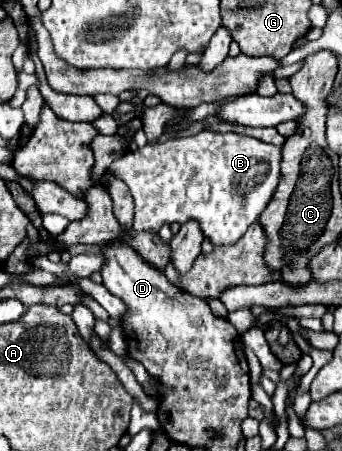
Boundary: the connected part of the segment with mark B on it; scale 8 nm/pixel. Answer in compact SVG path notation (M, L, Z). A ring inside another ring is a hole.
M210 129L200 131L192 137L174 137L164 143L146 145L138 151L128 151L124 157L116 159L108 171L118 175L130 187L134 197L134 231L158 231L162 223L186 223L188 219L196 219L204 231L204 235L214 245L230 245L242 237L246 227L258 219L266 203L270 203L282 171L282 147L264 143L256 137L246 137L238 133L216 133Z

